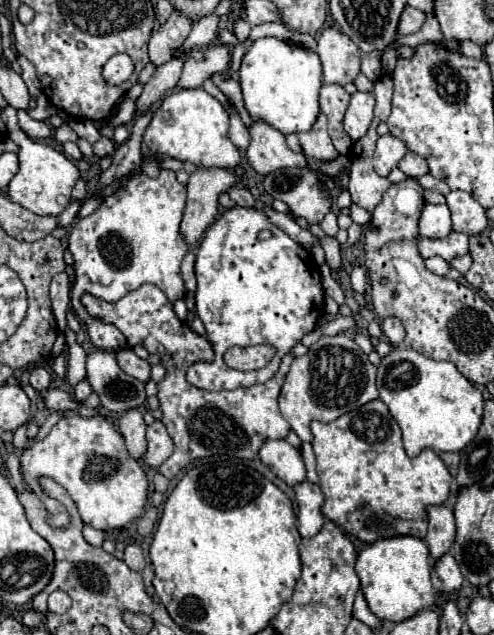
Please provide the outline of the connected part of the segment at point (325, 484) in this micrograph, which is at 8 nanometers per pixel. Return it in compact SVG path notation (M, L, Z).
M381 400L351 410L329 424L315 420L311 432L319 486L325 494L321 508L325 518L367 544L399 534L425 538L425 506L447 500L451 476L433 450L423 450L415 458L405 454L401 430Z

